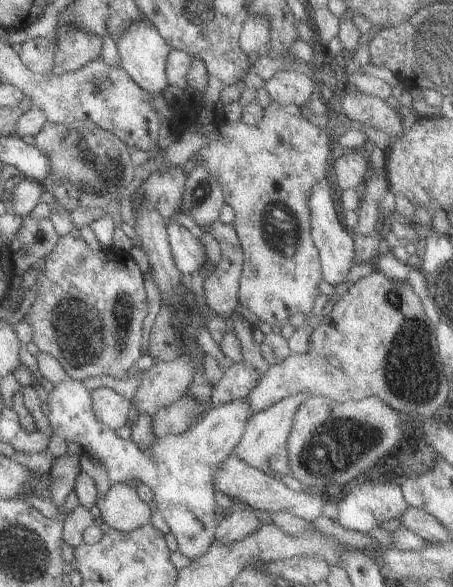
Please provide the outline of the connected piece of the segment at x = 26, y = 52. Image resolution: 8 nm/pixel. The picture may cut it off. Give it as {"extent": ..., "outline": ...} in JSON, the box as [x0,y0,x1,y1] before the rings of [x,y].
{"extent":[19,36,56,73],"outline":[[[56,36],[52,39],[33,38],[21,44],[19,59],[33,73],[49,73],[54,69]]]}

